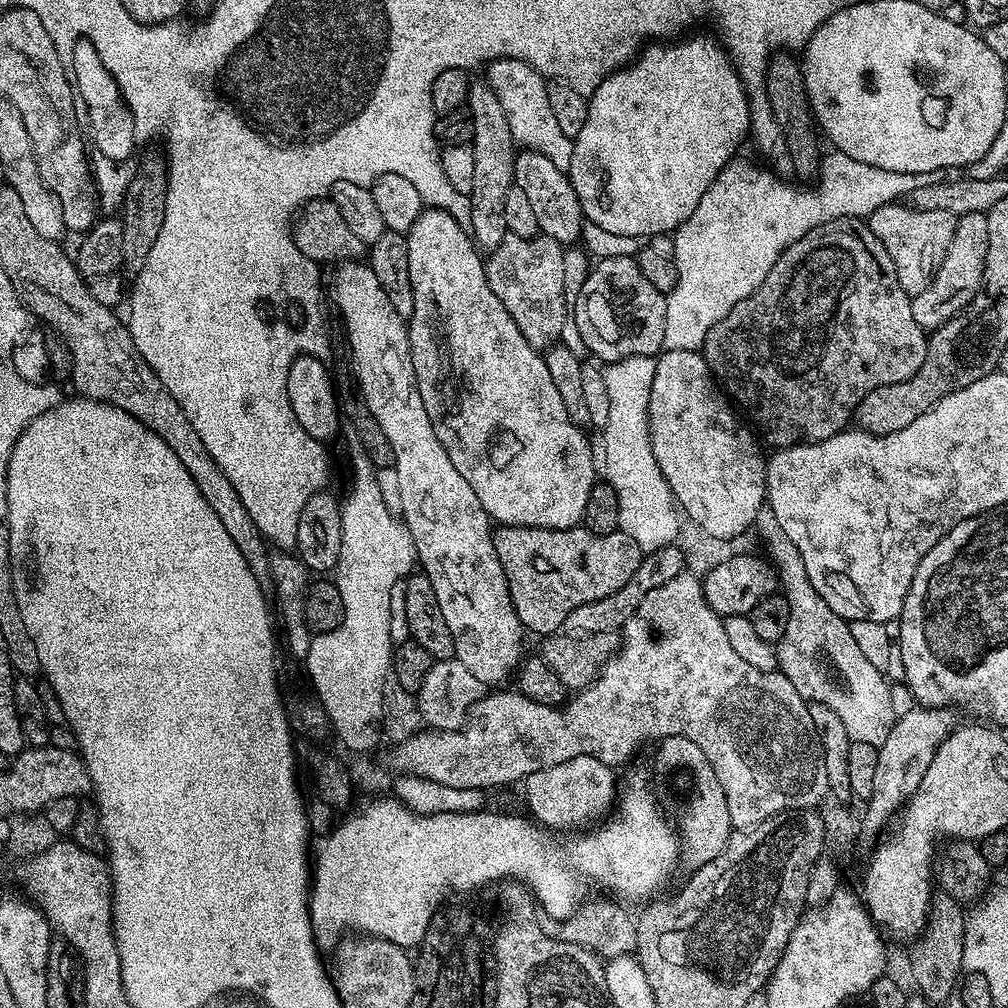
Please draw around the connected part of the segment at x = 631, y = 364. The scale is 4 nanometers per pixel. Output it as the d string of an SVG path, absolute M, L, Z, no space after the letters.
M635 356L603 365L606 395L610 398L610 415L606 417L606 426L602 430L602 476L607 484L614 486L618 494L619 531L634 538L644 554L677 543L682 532L682 525L677 521L677 502L658 466L658 458L654 458L650 436L648 407L655 369L656 362L651 356Z

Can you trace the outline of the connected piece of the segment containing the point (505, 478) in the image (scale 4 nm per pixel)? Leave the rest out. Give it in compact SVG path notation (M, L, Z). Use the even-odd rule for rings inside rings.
M425 207L418 216L418 222L406 234L408 241L408 261L410 262L410 286L414 290L414 314L407 317L408 341L410 354L414 362L414 374L418 382L418 394L422 394L422 406L426 406L426 414L430 414L430 422L434 426L434 434L438 434L438 442L450 454L450 462L470 482L470 490L478 494L478 502L482 502L482 510L486 510L488 519L503 526L530 526L531 528L575 528L583 521L586 502L590 498L590 490L598 483L598 460L592 457L592 448L584 437L585 429L573 424L566 405L562 403L562 394L558 394L558 386L550 378L550 370L546 370L543 355L518 330L518 322L510 318L510 310L502 306L498 294L490 290L488 269L481 253L478 251L471 235L446 210Z

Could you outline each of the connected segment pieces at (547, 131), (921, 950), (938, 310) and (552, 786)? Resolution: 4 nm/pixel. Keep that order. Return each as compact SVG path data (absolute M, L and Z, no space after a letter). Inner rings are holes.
M518 58L494 60L487 65L486 72L488 72L486 82L492 87L494 94L498 94L498 102L502 102L502 110L506 110L513 140L522 144L524 140L525 149L552 156L554 125L548 97L549 81L526 62L518 62Z
M940 890L933 895L924 930L911 945L912 976L920 987L917 988L919 995L929 1002L944 1000L951 992L953 995L957 991L964 968L962 946L966 934L965 919L965 909L957 900L950 898L950 894Z
M975 212L957 219L954 238L950 238L948 252L942 258L930 286L912 296L912 309L918 326L925 330L941 328L950 318L954 318L980 292L984 283L986 250L990 246L990 226L985 213Z
M579 756L578 758L570 758L566 762L558 762L558 766L546 766L546 770L534 770L534 774L530 774L522 782L522 788L524 788L524 800L526 803L528 803L528 808L529 808L529 810L527 809L527 811L530 813L531 819L535 820L537 824L539 824L549 830L580 830L580 829L583 829L585 826L591 825L593 822L599 821L601 819L601 817L603 817L605 815L605 813L607 813L609 811L609 809L611 809L613 807L613 805L615 805L617 803L618 784L617 784L617 788L616 788L616 775L617 775L617 773L615 771L613 771L613 769L609 768L608 765L602 763L598 758L590 758L589 756Z

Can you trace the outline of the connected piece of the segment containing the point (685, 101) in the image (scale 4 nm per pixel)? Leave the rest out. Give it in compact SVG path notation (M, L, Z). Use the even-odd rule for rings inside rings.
M715 35L712 36L688 36L673 39L671 42L652 42L637 55L636 59L619 68L617 72L611 72L606 79L594 90L594 94L588 101L588 113L586 114L586 126L578 130L578 134L571 141L572 161L566 164L569 180L572 181L574 190L578 194L578 202L584 211L584 219L587 223L597 224L609 237L612 236L667 236L675 233L677 228L694 214L698 202L702 202L702 194L710 190L710 182L718 178L718 174L737 155L740 143L746 140L750 129L750 114L748 113L748 90L740 80L740 73L736 65L732 63L732 57L728 55L728 49Z

